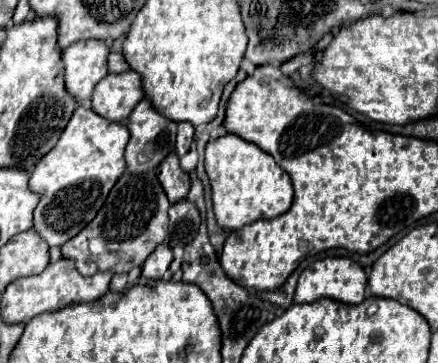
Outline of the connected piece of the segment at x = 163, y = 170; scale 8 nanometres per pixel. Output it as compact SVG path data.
M170 153L158 165L156 175L158 175L158 181L160 181L162 189L164 189L164 193L168 195L168 201L170 203L176 203L176 201L184 201L186 199L186 195L190 191L190 177L188 177L188 173L182 171L176 153Z

